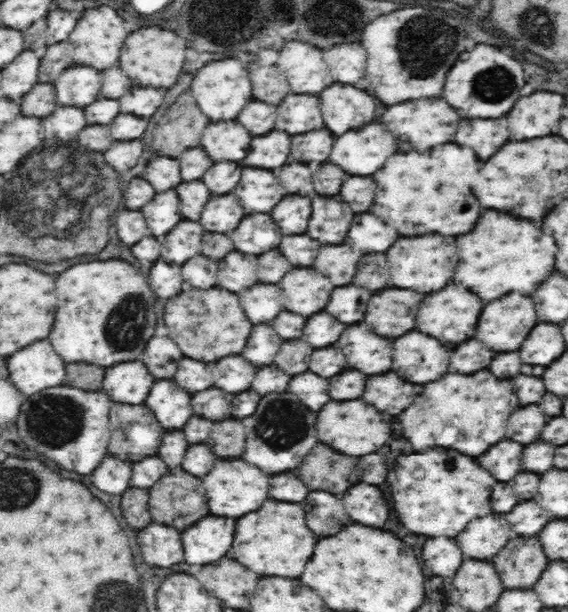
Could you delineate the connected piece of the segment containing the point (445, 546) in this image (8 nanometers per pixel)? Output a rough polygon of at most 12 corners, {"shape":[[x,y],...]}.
{"shape":[[448,537],[428,539],[422,561],[434,575],[454,575],[462,559]]}

